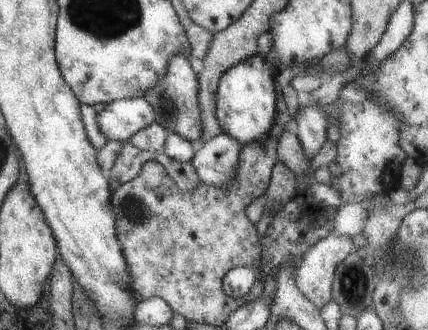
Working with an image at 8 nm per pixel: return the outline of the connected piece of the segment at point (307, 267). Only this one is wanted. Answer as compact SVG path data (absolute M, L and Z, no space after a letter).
M327 235L321 238L319 242L309 248L297 268L293 280L297 290L301 291L319 310L323 304L332 300L331 289L332 274L335 267L347 254L355 252L357 247L354 246L349 236Z

